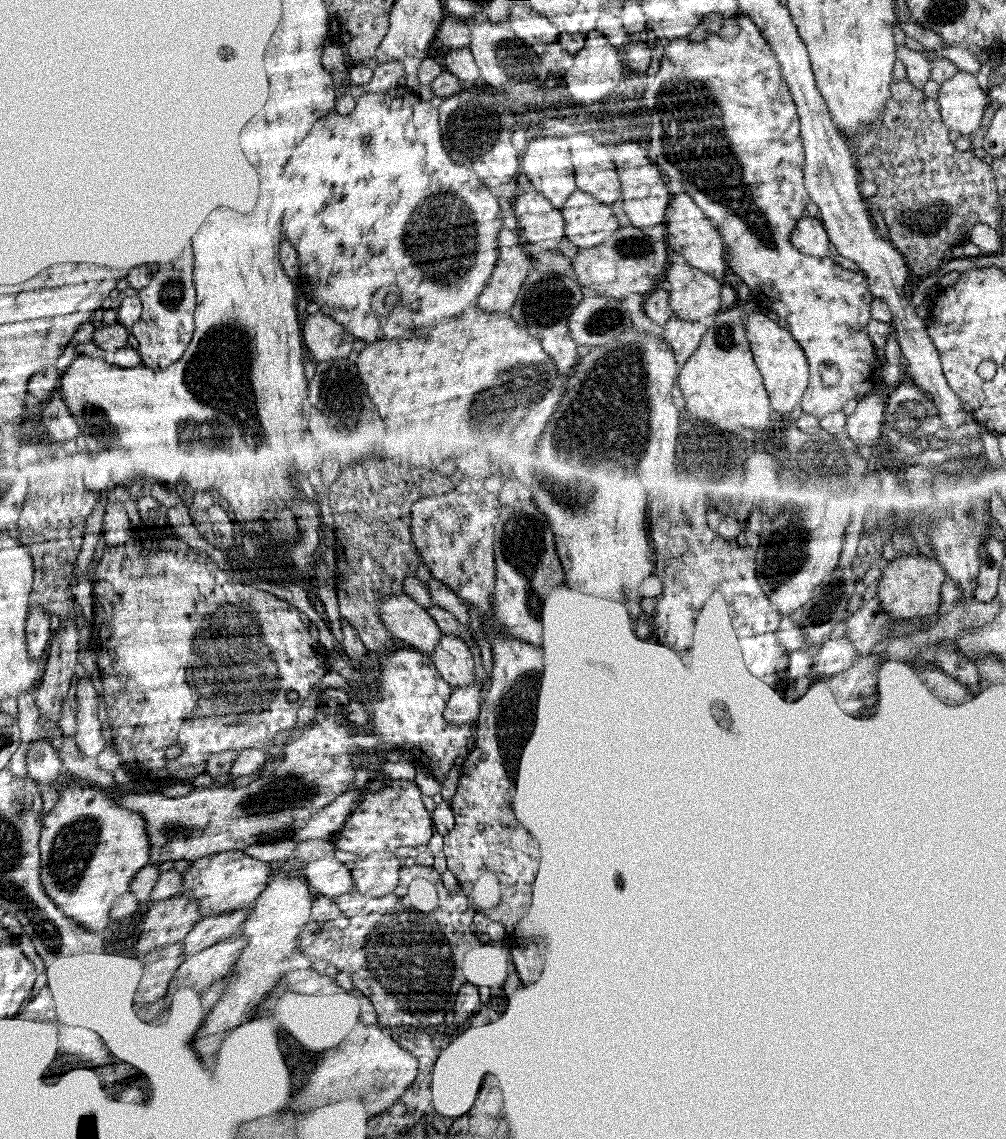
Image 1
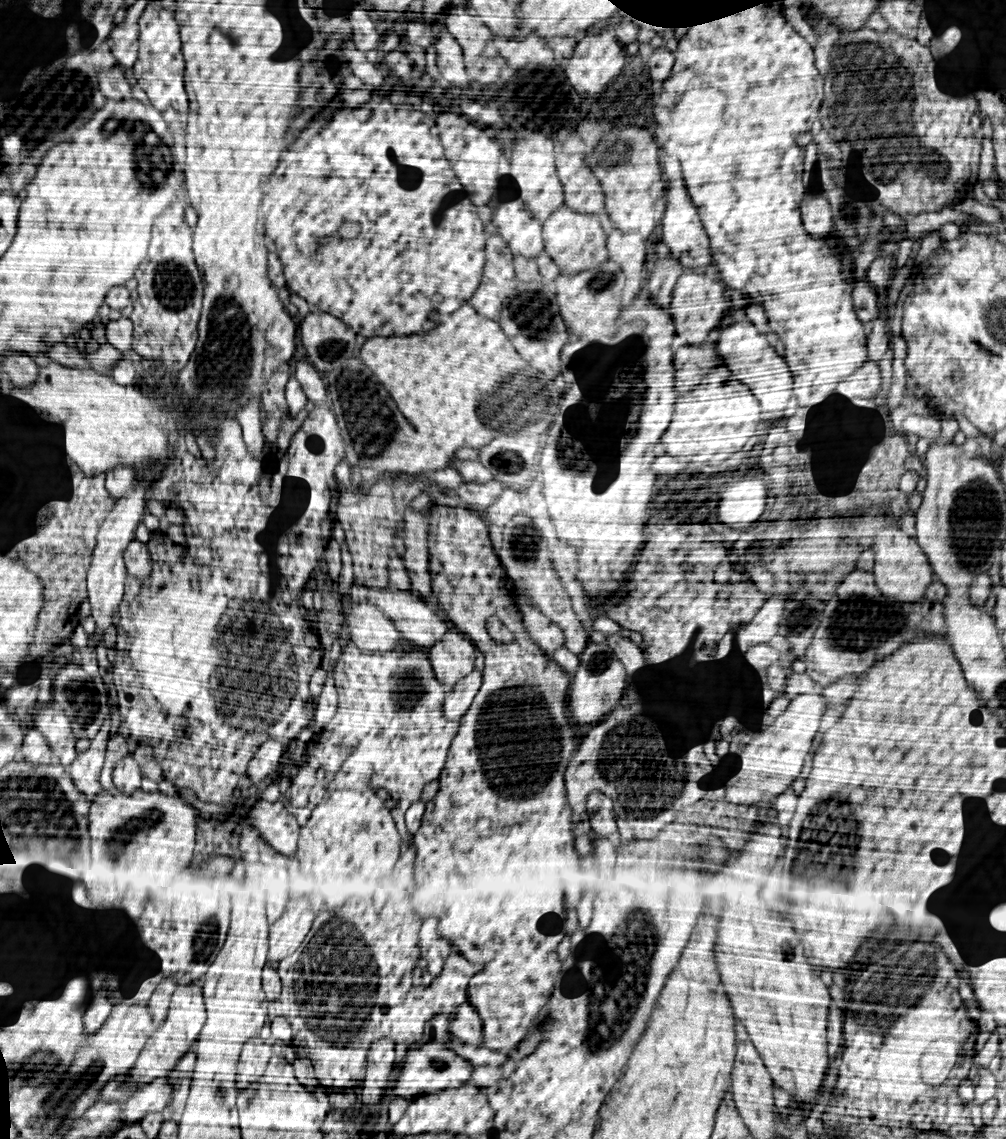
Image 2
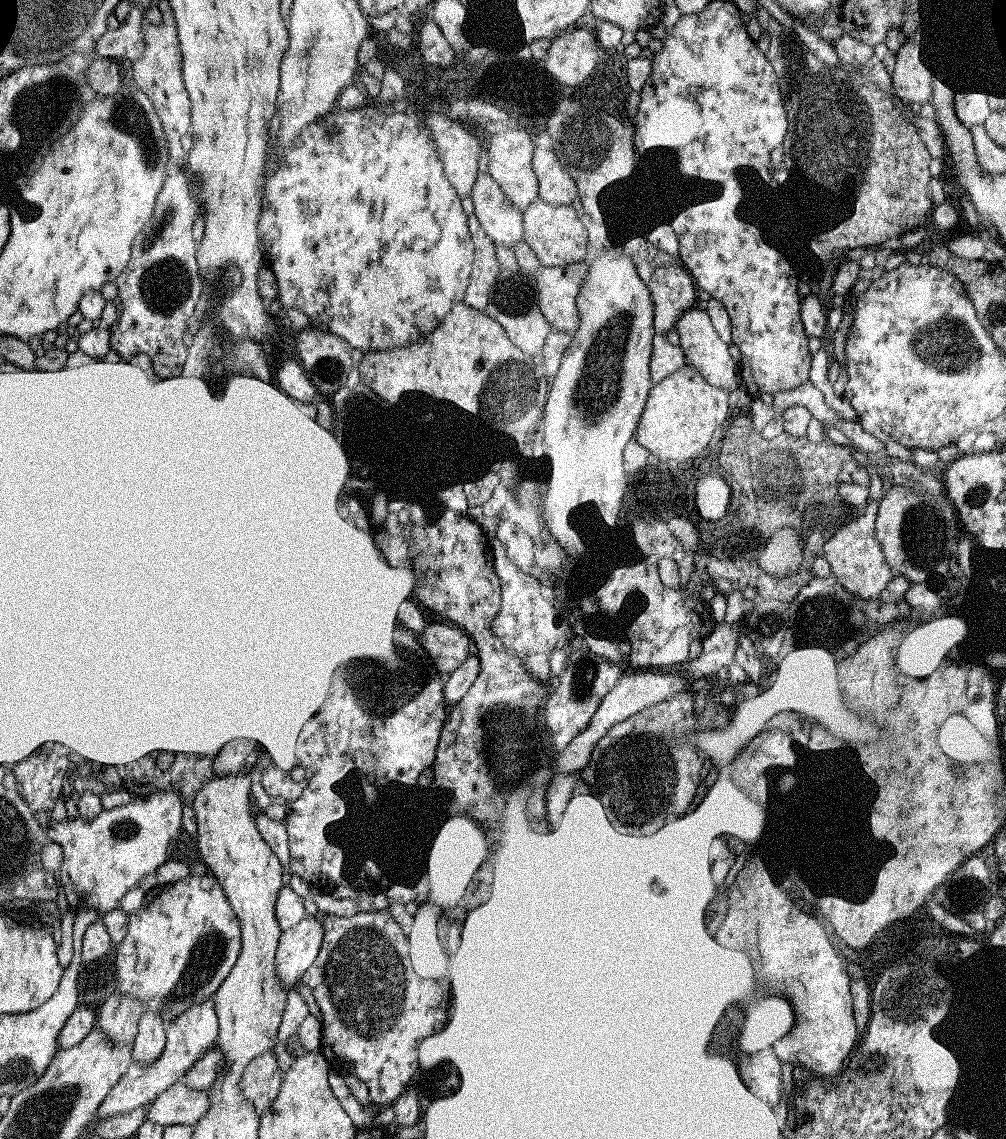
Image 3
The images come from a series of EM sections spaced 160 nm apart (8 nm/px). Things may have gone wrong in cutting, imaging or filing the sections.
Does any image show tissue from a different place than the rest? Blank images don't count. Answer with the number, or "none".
none

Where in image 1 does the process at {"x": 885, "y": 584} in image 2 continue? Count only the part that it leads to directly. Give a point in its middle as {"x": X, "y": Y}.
{"x": 909, "y": 588}

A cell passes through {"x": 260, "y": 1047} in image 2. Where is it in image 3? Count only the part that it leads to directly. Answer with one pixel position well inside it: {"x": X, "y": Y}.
{"x": 260, "y": 1083}

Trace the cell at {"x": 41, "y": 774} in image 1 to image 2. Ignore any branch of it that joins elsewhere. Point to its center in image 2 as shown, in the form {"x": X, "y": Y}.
{"x": 52, "y": 724}

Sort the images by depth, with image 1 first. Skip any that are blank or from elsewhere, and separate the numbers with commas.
1, 2, 3

